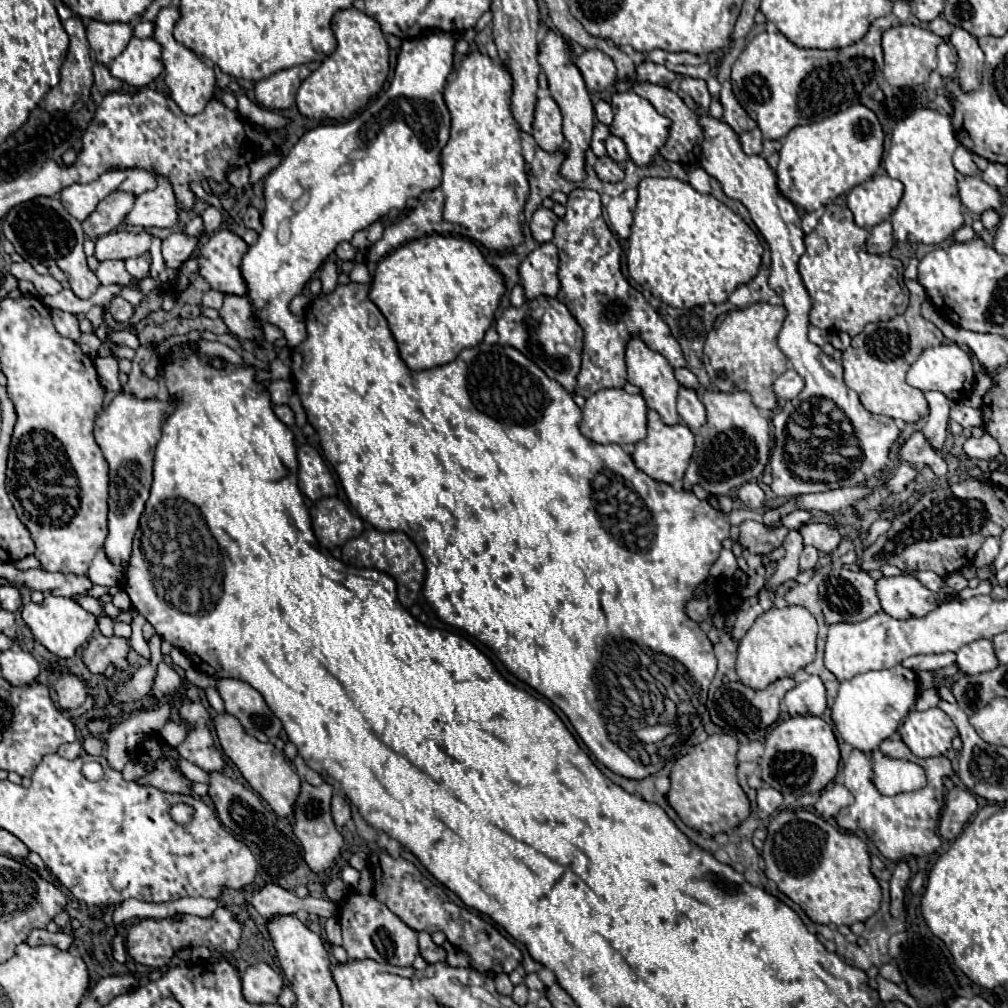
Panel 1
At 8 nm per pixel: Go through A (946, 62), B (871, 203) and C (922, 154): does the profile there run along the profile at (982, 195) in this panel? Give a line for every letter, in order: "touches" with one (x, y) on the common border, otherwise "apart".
A: apart
B: apart
C: touches (958, 194)

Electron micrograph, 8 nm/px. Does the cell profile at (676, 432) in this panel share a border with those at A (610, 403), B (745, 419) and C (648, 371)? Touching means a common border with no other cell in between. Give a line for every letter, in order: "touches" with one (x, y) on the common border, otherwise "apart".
A: touches (646, 428)
B: touches (690, 458)
C: touches (661, 418)

